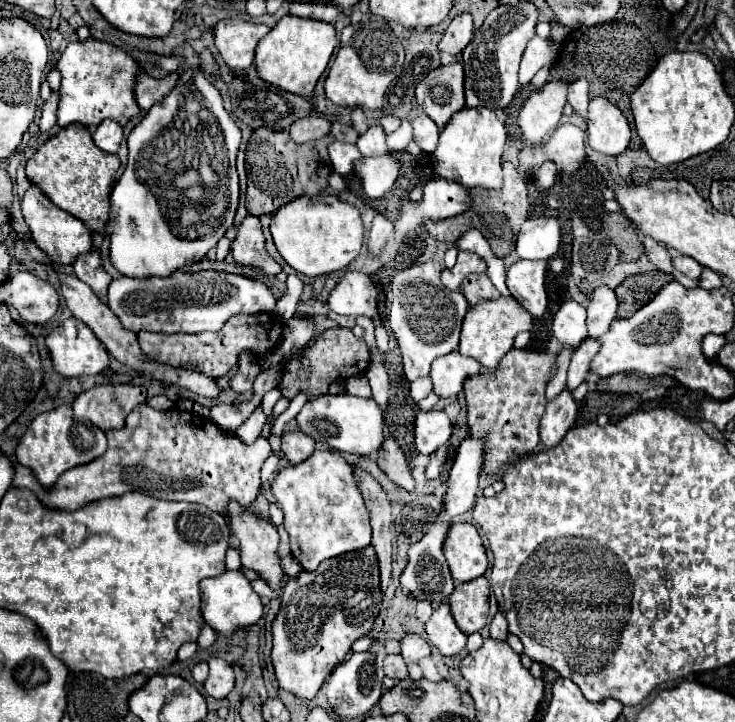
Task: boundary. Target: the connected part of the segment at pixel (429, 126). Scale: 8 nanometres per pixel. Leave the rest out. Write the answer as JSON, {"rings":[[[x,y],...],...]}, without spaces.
{"rings":[[[420,114],[418,118],[414,118],[412,126],[414,126],[414,142],[424,152],[432,154],[436,150],[436,146],[438,146],[438,136],[440,136],[438,126],[426,114]]]}

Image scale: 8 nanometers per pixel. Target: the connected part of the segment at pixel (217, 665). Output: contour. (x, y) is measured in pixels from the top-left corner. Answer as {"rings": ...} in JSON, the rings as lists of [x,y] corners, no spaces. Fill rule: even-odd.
{"rings":[[[210,658],[210,674],[204,682],[204,690],[212,698],[226,698],[230,690],[234,688],[234,670],[232,666],[222,658]]]}

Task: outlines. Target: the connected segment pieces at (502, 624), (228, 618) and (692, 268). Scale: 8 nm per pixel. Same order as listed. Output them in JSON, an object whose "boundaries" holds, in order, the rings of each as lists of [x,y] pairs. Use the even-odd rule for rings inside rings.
{"boundaries":[[[[498,612],[490,624],[490,636],[494,640],[506,640],[508,638],[508,624],[506,624],[506,618]]],[[[240,570],[222,572],[214,578],[204,578],[200,582],[200,594],[202,594],[202,616],[204,620],[224,636],[232,636],[234,630],[242,626],[252,626],[262,618],[262,600],[252,590],[250,580]]],[[[676,256],[676,258],[672,258],[672,264],[674,264],[676,270],[680,270],[682,274],[686,274],[688,278],[700,278],[700,274],[704,270],[702,264],[698,264],[690,256]]]]}

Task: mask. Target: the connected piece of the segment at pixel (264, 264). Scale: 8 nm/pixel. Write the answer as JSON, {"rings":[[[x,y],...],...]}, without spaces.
{"rings":[[[248,214],[244,218],[244,222],[238,226],[236,240],[232,242],[232,256],[238,264],[254,266],[262,274],[268,274],[268,276],[270,274],[276,276],[282,270],[282,266],[268,256],[266,246],[264,246],[264,234],[262,234],[260,220],[252,214]]]}

